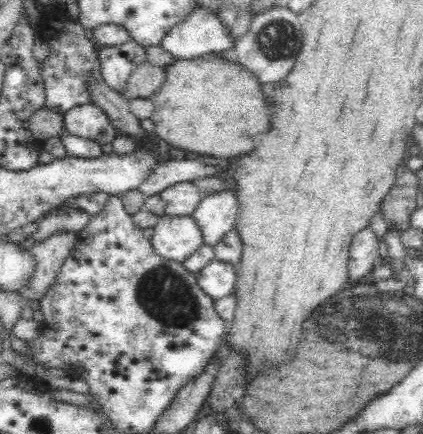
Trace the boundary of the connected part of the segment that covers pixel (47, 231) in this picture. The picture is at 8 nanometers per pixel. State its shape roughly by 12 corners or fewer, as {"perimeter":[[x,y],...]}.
{"perimeter":[[61,204],[36,220],[31,234],[39,242],[60,231],[77,233],[90,213]]}

